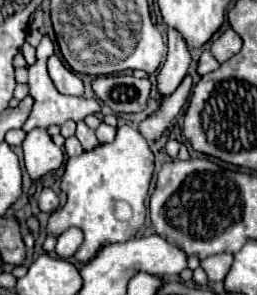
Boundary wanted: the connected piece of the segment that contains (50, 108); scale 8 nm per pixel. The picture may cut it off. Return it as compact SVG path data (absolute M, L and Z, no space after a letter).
M48 36L42 37L38 49L36 49L36 63L32 67L28 67L28 85L30 85L30 97L34 99L32 105L32 113L24 123L24 131L30 131L34 127L50 127L50 125L64 125L66 121L80 121L90 113L98 113L100 111L100 103L96 99L86 99L86 97L68 97L58 93L58 89L54 87L48 71L46 71L46 59L52 55L54 45L52 39Z

